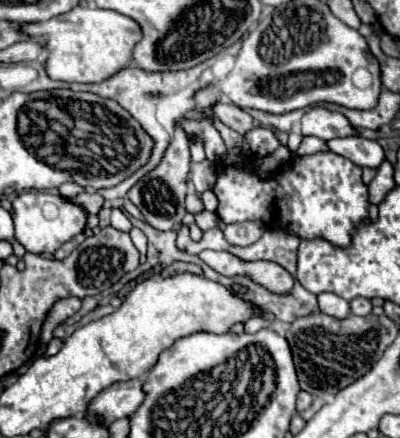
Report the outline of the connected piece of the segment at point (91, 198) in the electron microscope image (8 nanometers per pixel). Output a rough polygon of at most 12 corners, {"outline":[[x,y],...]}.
{"outline":[[84,191],[72,201],[86,207],[88,213],[98,213],[104,203],[102,195]]}

